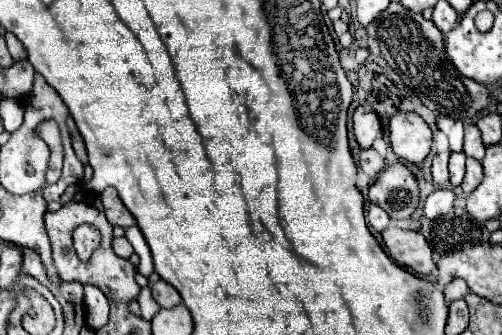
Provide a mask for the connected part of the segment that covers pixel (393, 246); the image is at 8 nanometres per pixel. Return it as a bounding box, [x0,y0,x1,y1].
[382,228,436,276]

